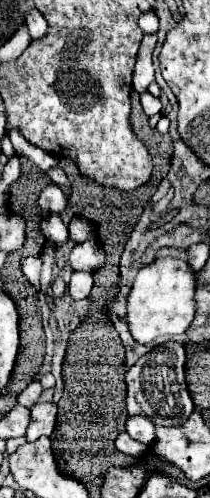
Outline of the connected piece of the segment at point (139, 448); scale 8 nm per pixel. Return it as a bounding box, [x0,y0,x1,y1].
[116,433,148,457]

